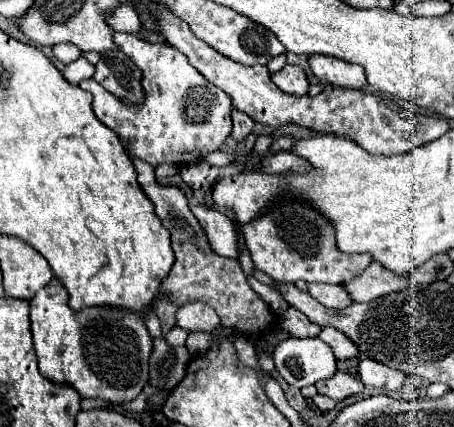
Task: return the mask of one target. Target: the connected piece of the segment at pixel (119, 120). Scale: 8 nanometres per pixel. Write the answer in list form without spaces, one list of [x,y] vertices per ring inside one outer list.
[[[116,33],[112,39],[116,47],[142,69],[142,87],[146,91],[144,105],[126,105],[96,81],[80,81],[78,85],[92,93],[96,117],[120,135],[130,157],[144,159],[152,167],[166,161],[186,165],[204,159],[226,141],[232,131],[230,113],[234,109],[226,91],[208,83],[208,79],[204,79],[204,75],[200,75],[188,59],[170,45],[146,43],[130,33]]]

